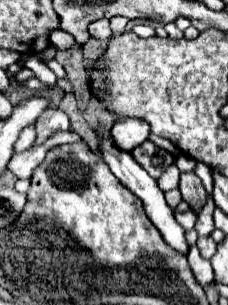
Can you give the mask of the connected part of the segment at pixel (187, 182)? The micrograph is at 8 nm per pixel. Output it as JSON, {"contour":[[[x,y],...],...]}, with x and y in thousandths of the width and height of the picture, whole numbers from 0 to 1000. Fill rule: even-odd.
{"contour":[[[846,564],[794,570],[785,623],[794,623],[794,636],[803,636],[803,656],[838,675],[838,689],[873,702],[882,682],[899,675],[899,662],[908,662],[908,630],[899,630],[882,590],[873,590]]]}

